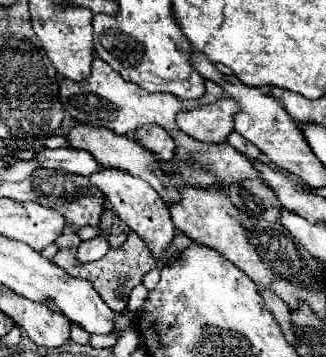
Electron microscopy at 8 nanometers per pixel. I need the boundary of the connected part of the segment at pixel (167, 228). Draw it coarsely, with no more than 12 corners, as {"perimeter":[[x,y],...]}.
{"perimeter":[[115,167],[89,181],[155,259],[175,235],[147,181]]}

